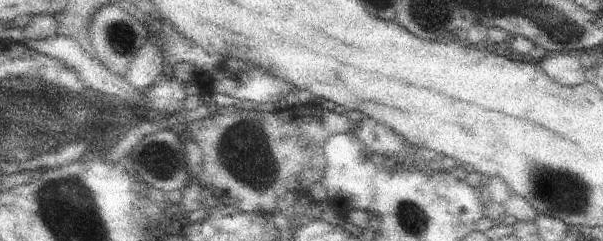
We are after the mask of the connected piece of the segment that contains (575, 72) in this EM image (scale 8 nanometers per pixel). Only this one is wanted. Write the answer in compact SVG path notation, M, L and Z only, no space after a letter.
M558 52L542 59L541 70L554 81L564 86L577 86L586 82L586 67L578 57L578 53Z

